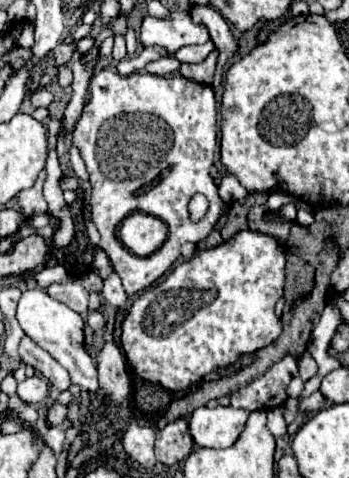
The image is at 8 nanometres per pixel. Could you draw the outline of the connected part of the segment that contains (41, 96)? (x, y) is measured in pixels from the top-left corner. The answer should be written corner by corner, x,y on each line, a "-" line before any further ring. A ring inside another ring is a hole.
35,90
31,96
31,104
35,108
47,108
53,102
53,96
47,90

